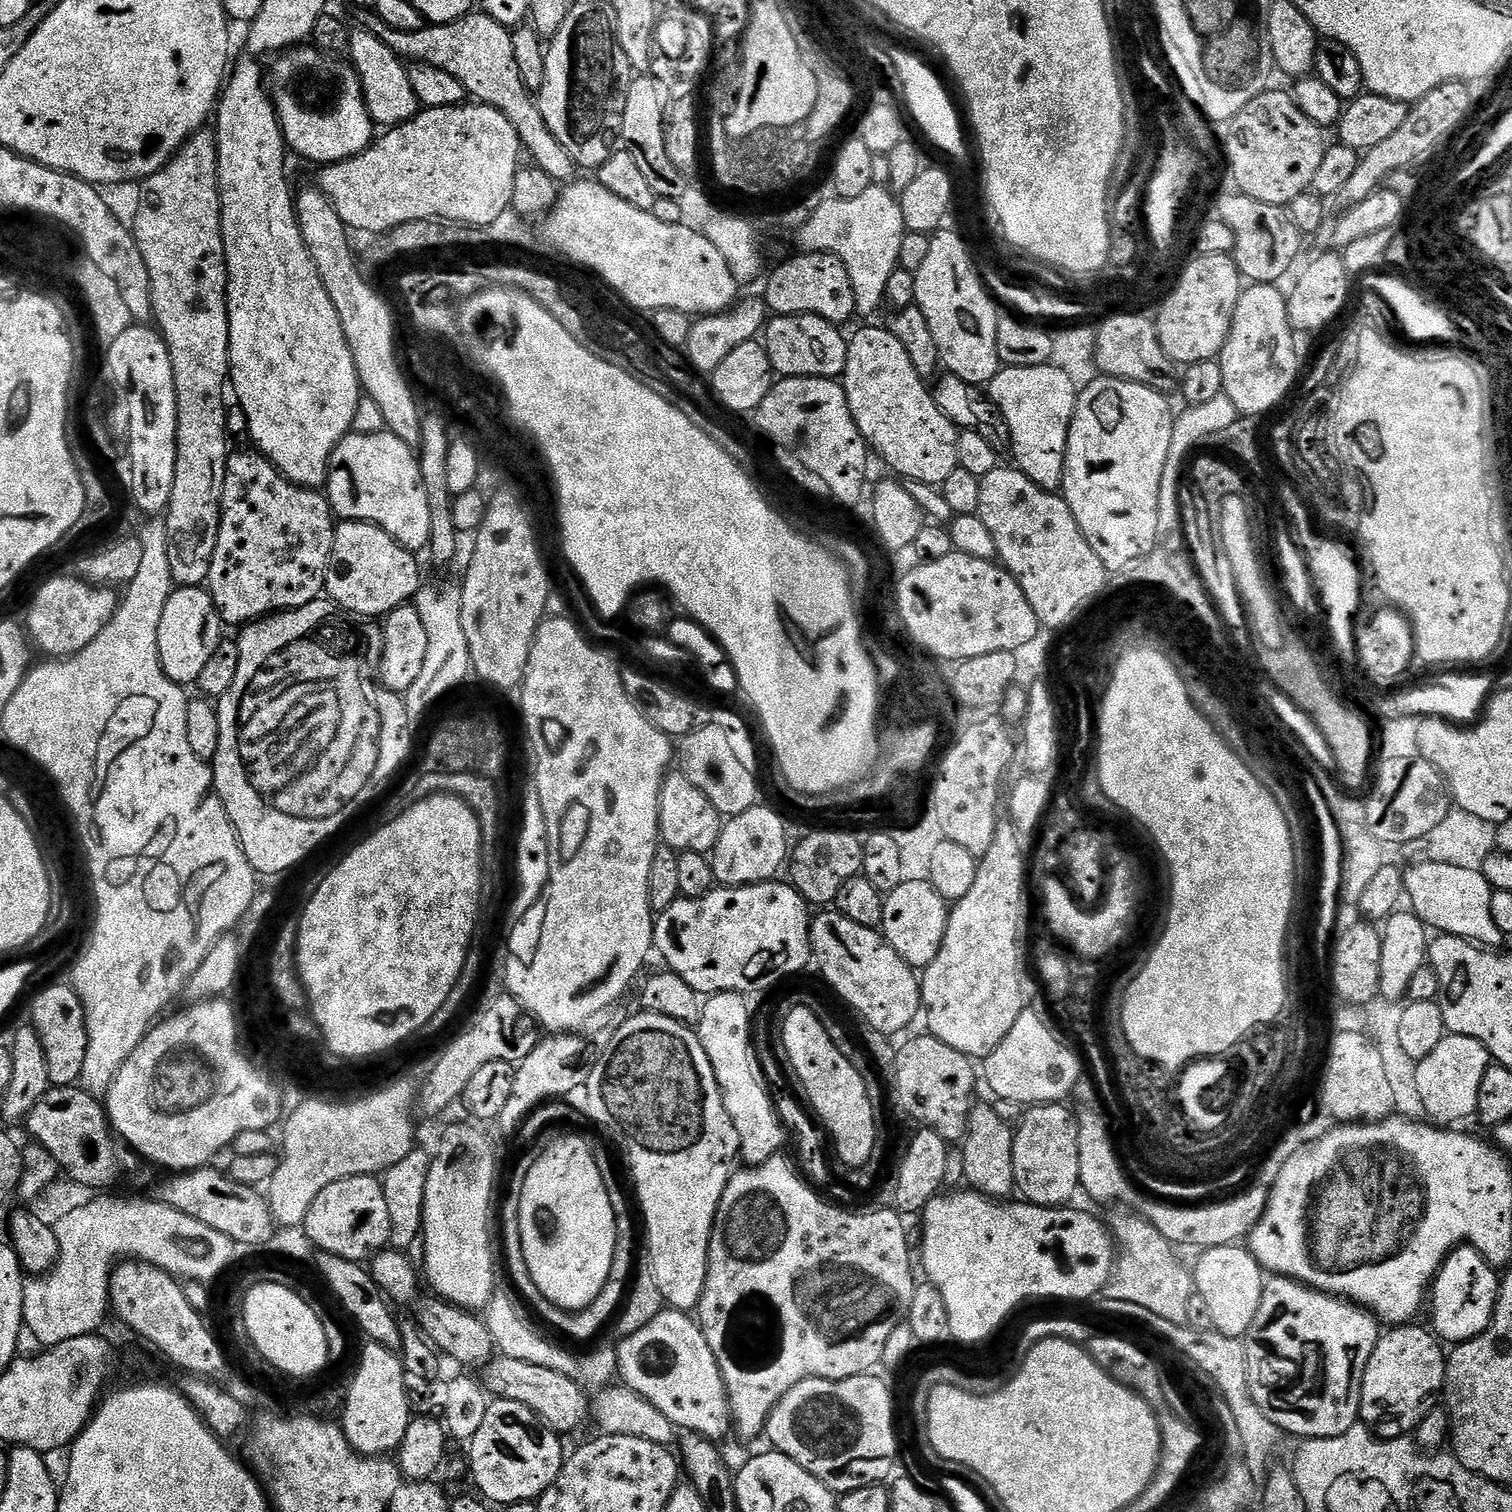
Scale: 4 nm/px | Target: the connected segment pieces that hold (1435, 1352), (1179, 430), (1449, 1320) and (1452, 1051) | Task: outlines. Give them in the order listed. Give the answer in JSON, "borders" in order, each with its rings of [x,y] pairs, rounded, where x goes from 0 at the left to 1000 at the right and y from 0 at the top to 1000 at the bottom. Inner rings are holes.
{"borders":[[[[932,874],[919,878],[909,890],[909,896],[906,896],[906,901],[903,901],[903,909],[901,909],[899,939],[908,950],[913,952],[925,952],[936,948],[941,938],[950,931],[955,920],[958,903],[956,892],[952,892],[953,887],[944,878],[937,877]]],[[[811,261],[802,263],[800,266],[796,267],[796,269],[790,269],[789,270],[784,269],[783,273],[778,274],[776,278],[776,287],[774,292],[774,300],[771,303],[771,308],[769,311],[769,319],[767,319],[767,326],[766,327],[766,353],[765,356],[770,357],[776,355],[781,351],[780,348],[780,324],[782,318],[780,318],[780,306],[786,302],[786,298],[790,294],[796,294],[800,288],[806,285],[816,281],[819,277],[819,273]]],[[[966,824],[961,827],[956,831],[955,837],[950,841],[949,847],[947,847],[946,853],[946,865],[947,862],[947,876],[946,878],[948,882],[953,887],[957,888],[958,890],[962,890],[968,889],[970,886],[974,886],[978,882],[980,882],[985,877],[987,870],[989,866],[989,859],[992,857],[993,845],[991,843],[990,839],[983,835],[983,832],[980,832],[980,829],[978,829],[978,827]]],[[[956,684],[950,693],[936,704],[937,725],[945,738],[942,739],[952,745],[963,745],[965,741],[974,740],[978,731],[978,721],[985,706],[985,699],[980,689]]]]}

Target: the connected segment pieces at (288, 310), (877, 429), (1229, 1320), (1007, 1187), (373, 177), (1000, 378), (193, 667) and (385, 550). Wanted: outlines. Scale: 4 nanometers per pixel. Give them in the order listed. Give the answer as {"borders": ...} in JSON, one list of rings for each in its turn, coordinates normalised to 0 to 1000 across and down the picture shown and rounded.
{"borders":[[[[161,37],[155,40],[152,50],[146,62],[146,65],[142,72],[142,87],[143,88],[143,101],[144,102],[144,126],[146,126],[146,149],[148,158],[148,170],[151,177],[151,218],[152,218],[152,229],[151,229],[151,245],[152,247],[153,259],[156,259],[155,267],[163,274],[164,287],[166,293],[175,302],[192,320],[198,320],[199,323],[211,323],[217,316],[217,304],[224,292],[233,286],[234,271],[237,271],[237,266],[239,264],[238,251],[234,242],[234,237],[231,234],[231,229],[229,226],[229,221],[226,218],[226,213],[224,210],[224,205],[221,200],[218,200],[218,194],[216,194],[213,184],[202,165],[202,160],[200,160],[200,152],[196,144],[194,127],[190,125],[190,119],[188,117],[188,87],[185,85],[185,79],[183,77],[183,69],[179,63],[178,56],[175,56],[175,48],[166,40]]],[[[587,216],[571,217],[562,222],[557,253],[562,274],[570,290],[579,301],[580,299],[593,312],[593,315],[624,321],[626,316],[631,313],[634,309],[634,284],[627,278],[626,274],[623,274],[623,271],[620,271],[614,255],[611,255],[613,254],[612,249],[608,249],[607,245],[604,245],[602,234],[599,234],[597,226],[594,226],[594,224],[591,224],[591,221]]],[[[812,823],[793,829],[794,834],[790,838],[790,854],[800,869],[802,878],[815,885],[822,885],[832,869],[835,861],[837,842],[828,831],[825,825]]],[[[646,729],[640,737],[640,749],[636,755],[638,763],[638,779],[641,786],[650,791],[667,792],[670,790],[671,782],[671,746],[660,739],[655,729]]],[[[308,67],[301,71],[280,71],[267,82],[257,84],[254,91],[247,92],[243,99],[223,108],[211,112],[208,124],[224,139],[228,150],[235,153],[255,155],[266,147],[300,146],[312,150],[324,149],[339,138],[340,118],[345,108],[344,92],[329,71]]],[[[696,240],[689,242],[662,243],[661,247],[652,255],[653,261],[660,269],[668,284],[671,309],[692,325],[698,325],[704,319],[704,304],[706,285],[712,271],[713,259],[708,249]]],[[[117,388],[107,403],[107,411],[104,411],[104,433],[107,443],[116,452],[129,453],[132,449],[136,437],[147,423],[147,411],[143,407],[143,401],[137,388]]],[[[229,344],[222,347],[216,392],[220,399],[235,409],[253,409],[271,399],[279,387],[276,368],[249,347]]]]}

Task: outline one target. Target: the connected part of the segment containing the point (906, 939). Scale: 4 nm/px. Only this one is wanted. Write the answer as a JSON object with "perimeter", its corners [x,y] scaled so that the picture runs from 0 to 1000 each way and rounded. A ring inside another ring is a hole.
{"perimeter":[[[599,581],[597,586],[585,593],[583,618],[593,629],[594,634],[599,635],[604,642],[610,642],[615,636],[618,636],[618,634],[620,634],[623,620],[626,618],[628,603],[628,599],[613,581]]]}

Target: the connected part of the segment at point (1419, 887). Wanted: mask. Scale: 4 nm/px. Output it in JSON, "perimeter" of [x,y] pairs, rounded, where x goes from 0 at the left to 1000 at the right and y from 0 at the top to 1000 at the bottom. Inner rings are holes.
{"perimeter":[[[942,570],[937,571],[929,576],[929,589],[933,603],[945,614],[956,619],[964,619],[972,622],[985,628],[991,628],[992,624],[996,622],[995,617],[988,612],[988,607],[985,605],[985,594],[988,588],[984,585],[981,576],[968,575],[964,573]]]}

